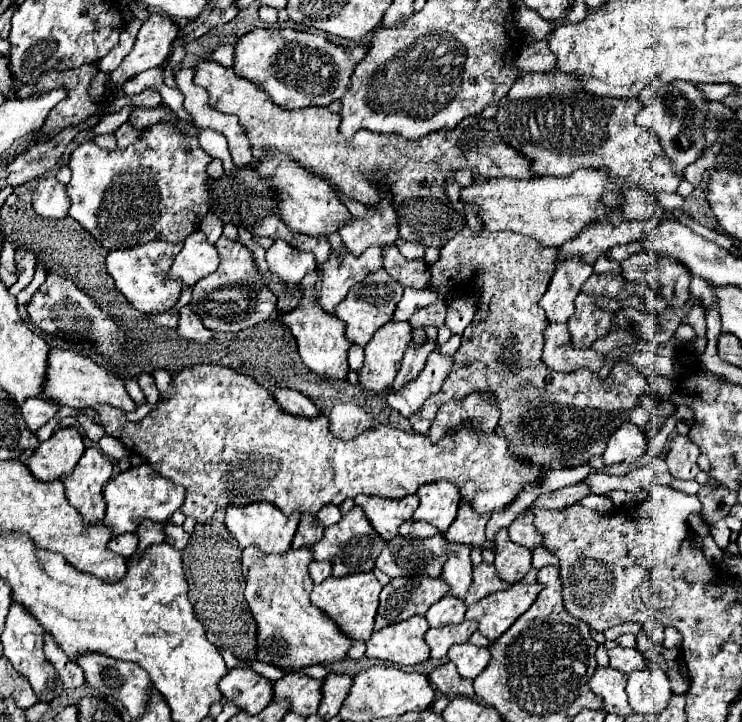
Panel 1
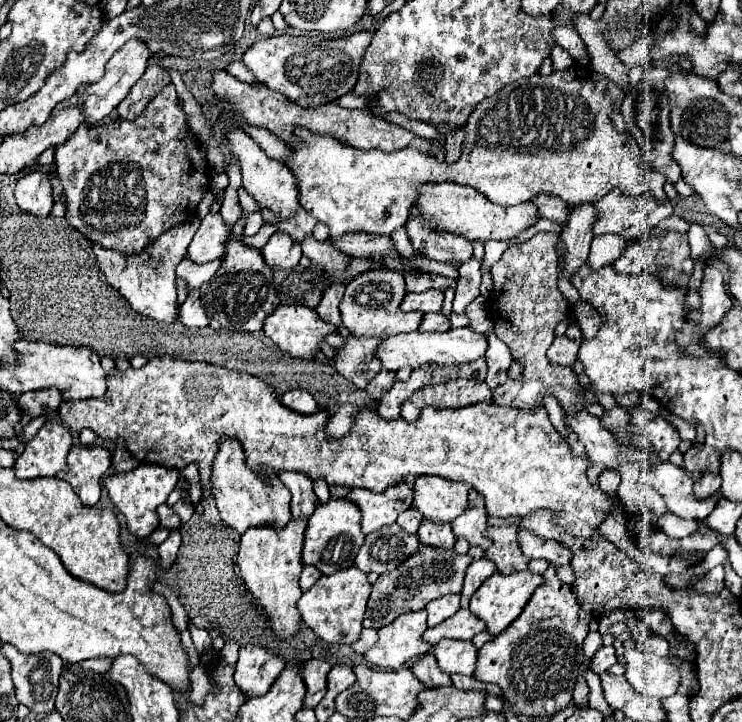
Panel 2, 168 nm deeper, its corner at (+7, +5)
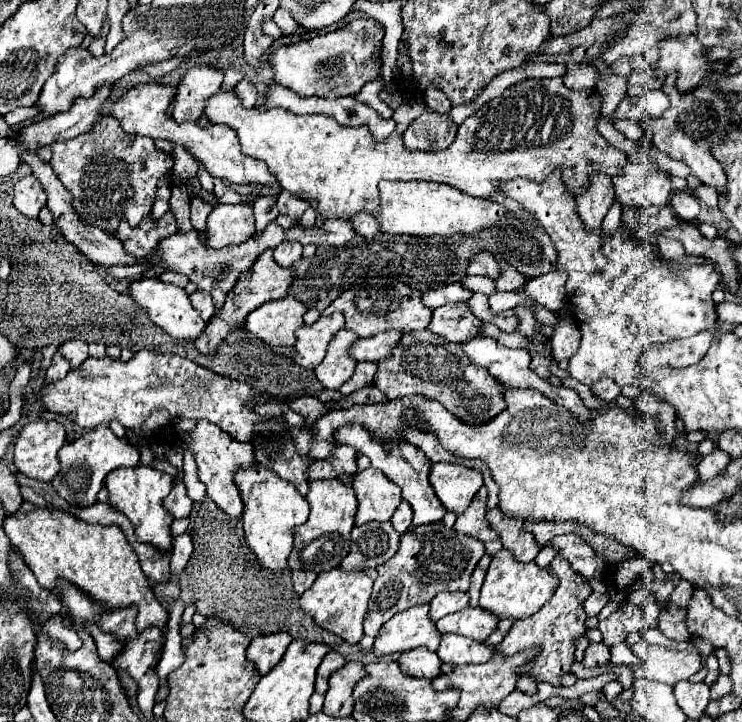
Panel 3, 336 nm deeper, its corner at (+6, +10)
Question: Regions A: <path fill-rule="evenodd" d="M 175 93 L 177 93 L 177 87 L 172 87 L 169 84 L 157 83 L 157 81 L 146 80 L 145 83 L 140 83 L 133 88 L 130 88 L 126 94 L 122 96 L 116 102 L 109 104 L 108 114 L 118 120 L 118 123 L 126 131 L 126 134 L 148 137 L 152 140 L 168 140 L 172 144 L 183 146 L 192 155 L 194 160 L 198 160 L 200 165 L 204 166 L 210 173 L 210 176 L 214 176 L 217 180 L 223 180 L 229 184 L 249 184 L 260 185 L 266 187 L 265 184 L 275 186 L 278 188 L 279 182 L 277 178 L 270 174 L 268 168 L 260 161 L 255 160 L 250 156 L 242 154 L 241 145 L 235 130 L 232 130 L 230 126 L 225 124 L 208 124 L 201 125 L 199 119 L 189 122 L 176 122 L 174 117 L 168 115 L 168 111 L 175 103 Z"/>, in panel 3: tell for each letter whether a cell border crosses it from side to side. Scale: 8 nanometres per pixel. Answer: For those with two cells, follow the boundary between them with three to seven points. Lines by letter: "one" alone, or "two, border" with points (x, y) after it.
A: one

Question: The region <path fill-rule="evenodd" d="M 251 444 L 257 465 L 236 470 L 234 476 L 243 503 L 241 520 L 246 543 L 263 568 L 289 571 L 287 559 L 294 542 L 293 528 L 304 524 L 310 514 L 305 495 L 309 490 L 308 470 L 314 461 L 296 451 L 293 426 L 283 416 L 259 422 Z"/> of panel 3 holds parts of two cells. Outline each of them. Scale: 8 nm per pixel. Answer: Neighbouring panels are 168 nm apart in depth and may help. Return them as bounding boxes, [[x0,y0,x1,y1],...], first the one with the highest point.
[[251,416,314,497],[234,464,310,571]]

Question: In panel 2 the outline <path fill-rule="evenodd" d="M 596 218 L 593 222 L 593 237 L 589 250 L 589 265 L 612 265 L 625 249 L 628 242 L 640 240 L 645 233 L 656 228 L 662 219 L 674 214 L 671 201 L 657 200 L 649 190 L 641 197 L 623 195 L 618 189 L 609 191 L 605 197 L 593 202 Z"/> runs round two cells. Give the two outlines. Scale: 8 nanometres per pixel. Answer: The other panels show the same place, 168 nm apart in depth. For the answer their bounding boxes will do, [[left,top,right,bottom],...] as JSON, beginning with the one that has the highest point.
[[593,189,674,242],[589,234,628,265]]

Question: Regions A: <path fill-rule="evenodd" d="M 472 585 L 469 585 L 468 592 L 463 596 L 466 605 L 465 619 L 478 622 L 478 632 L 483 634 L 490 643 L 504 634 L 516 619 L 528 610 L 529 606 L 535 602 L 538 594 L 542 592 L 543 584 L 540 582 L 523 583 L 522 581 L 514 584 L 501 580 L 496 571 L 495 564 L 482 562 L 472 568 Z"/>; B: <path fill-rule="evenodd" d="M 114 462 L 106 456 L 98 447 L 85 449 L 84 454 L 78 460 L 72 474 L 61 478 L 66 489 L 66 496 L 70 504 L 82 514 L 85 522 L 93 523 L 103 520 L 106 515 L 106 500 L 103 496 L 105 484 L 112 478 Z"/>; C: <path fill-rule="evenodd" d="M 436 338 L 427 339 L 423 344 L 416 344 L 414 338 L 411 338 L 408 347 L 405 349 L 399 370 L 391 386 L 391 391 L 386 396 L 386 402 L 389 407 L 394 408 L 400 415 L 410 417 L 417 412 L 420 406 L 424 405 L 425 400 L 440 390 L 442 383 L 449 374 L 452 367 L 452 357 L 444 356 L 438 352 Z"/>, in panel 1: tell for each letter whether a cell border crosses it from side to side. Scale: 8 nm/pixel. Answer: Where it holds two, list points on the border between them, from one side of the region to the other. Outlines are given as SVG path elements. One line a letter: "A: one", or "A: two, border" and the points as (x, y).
A: two, border (510, 587), (488, 594), (467, 607)
B: one
C: two, border (436, 349), (427, 356), (423, 368), (414, 379), (408, 381), (400, 388), (392, 389)

